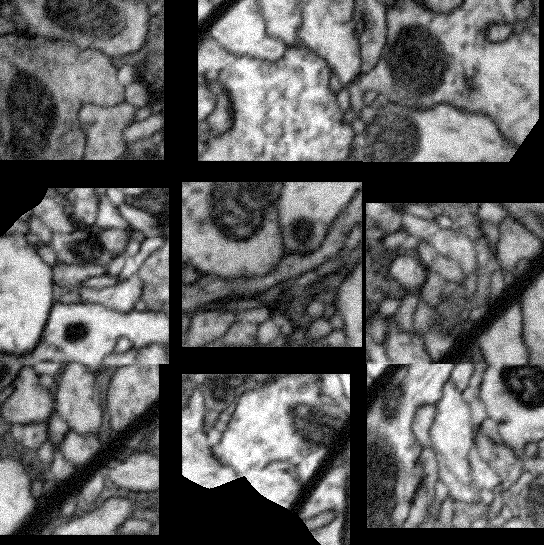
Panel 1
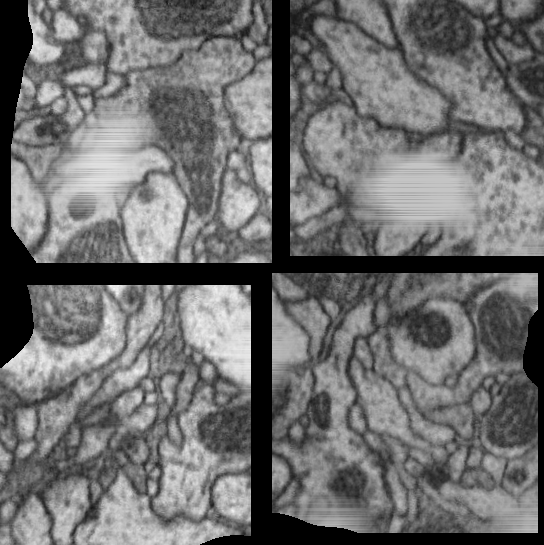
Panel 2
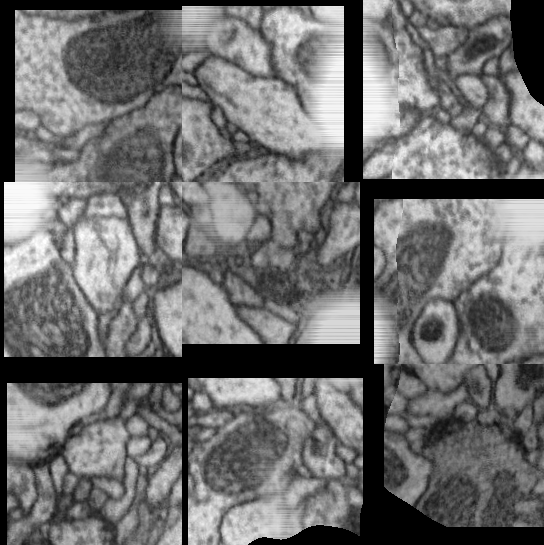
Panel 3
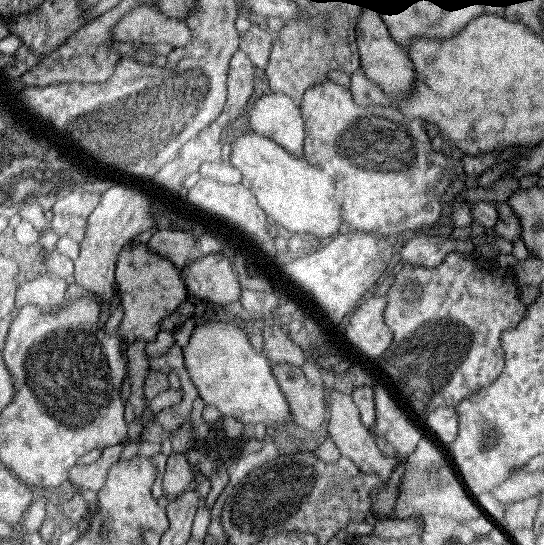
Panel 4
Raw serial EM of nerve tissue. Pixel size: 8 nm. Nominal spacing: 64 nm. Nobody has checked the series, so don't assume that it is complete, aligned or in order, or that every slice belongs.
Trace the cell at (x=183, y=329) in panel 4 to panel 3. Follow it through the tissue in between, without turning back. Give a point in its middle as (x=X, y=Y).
(x=138, y=391)

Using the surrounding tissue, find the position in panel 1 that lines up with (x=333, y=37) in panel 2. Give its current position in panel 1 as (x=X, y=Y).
(x=392, y=339)

